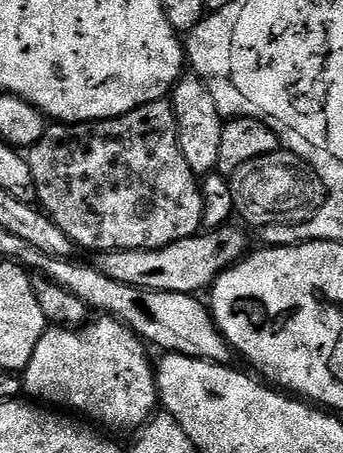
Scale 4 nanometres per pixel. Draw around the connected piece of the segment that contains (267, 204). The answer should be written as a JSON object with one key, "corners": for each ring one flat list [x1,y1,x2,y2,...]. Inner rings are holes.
{"corners":[[278,151,266,157,251,159,251,163,243,163,243,167,229,177,229,186,231,199,235,199,233,212,246,221,246,226,301,225,311,220,327,200,325,185,317,178,316,172,302,158,288,151]]}

